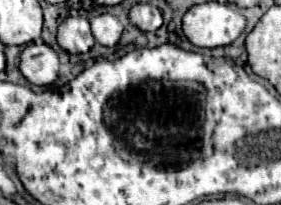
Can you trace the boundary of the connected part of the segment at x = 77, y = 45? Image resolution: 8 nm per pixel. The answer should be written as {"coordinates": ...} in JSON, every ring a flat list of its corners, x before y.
{"coordinates":[[73,16,65,18,61,22,61,26,59,26,57,42,69,54,89,52,91,46,95,44,95,38,91,34,87,18,81,18,81,16,77,16,77,18,73,18]]}

